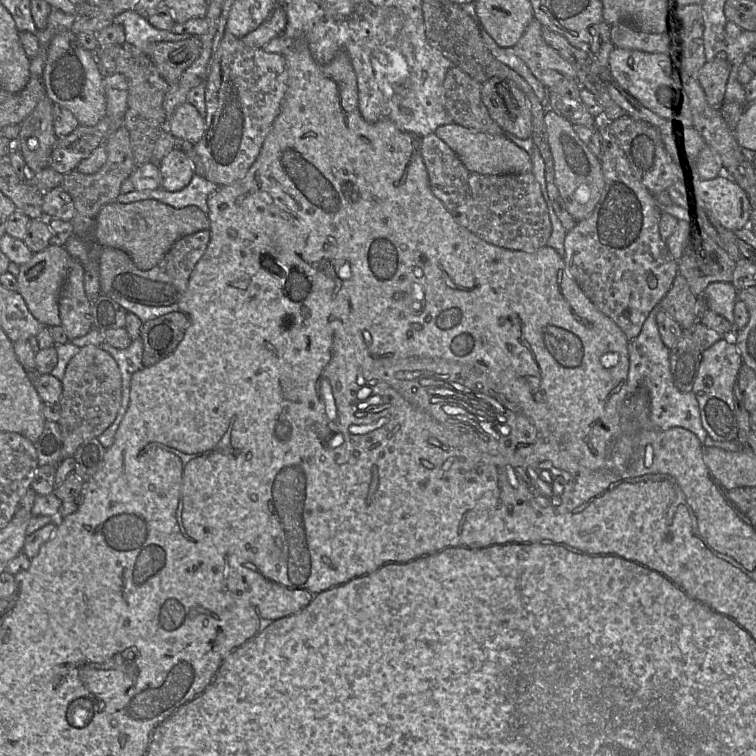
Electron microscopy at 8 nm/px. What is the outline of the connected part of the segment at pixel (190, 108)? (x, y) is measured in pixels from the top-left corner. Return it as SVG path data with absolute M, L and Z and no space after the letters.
M186 101L176 108L168 121L167 129L174 137L196 144L204 134L205 118L195 106Z

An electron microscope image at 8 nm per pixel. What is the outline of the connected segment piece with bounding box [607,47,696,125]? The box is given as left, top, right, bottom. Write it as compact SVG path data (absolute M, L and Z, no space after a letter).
M614 47L609 53L607 69L618 87L660 117L663 122L696 125L690 95L671 61L654 53Z

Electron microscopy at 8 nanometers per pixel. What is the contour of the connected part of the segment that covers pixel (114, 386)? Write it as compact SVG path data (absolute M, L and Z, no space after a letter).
M87 345L72 357L61 380L62 394L58 404L61 417L61 460L72 457L85 441L97 438L115 420L122 400L122 377L115 359L95 345Z

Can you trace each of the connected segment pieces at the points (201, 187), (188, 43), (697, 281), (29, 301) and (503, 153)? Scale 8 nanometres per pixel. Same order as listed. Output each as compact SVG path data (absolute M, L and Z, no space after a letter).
M194 173L191 182L182 190L169 192L163 188L144 190L120 194L114 202L132 203L141 200L154 199L174 208L180 209L187 206L197 206L208 215L208 197L215 192L219 185Z
M190 36L177 42L152 43L152 62L161 76L172 85L197 59L201 51L199 37Z
M706 230L690 233L677 262L678 273L697 297L710 283L731 283L735 267L736 262Z
M49 245L43 251L33 254L29 262L19 266L18 293L24 299L30 313L46 327L61 325L59 297L70 268L70 259L74 258L64 247Z
M456 123L439 126L435 133L456 153L469 171L479 174L522 174L532 172L530 154L505 135L485 134Z

